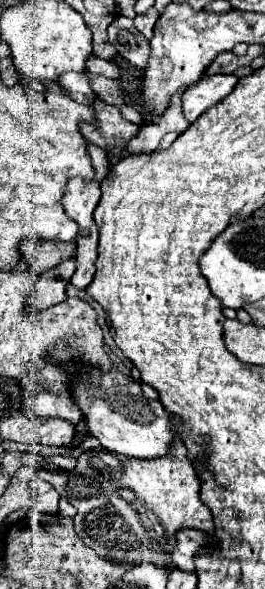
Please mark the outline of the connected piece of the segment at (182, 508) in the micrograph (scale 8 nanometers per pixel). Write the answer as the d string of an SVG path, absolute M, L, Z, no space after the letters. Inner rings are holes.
M182 443L174 445L170 455L158 459L132 459L96 447L84 451L74 469L64 473L40 469L38 477L48 481L76 507L74 529L80 541L108 561L114 557L118 557L120 563L152 559L170 571L168 555L170 549L174 549L174 533L178 533L178 529L214 533L212 513L200 501L200 479Z

